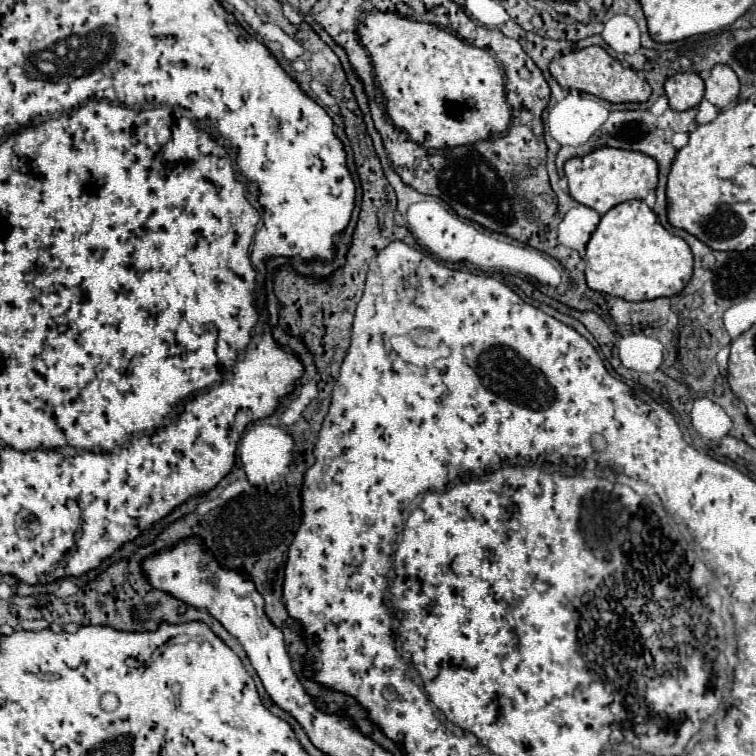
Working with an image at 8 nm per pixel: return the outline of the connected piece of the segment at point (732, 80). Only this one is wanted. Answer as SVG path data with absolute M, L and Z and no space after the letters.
M717 64L711 70L709 78L705 80L705 98L717 108L725 108L733 98L737 98L737 94L739 94L737 74L729 66Z

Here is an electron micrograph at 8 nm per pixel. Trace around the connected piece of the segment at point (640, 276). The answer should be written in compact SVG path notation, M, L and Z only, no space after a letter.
M643 200L613 206L593 232L583 258L587 286L623 300L655 300L679 294L693 276L689 244L667 231Z

